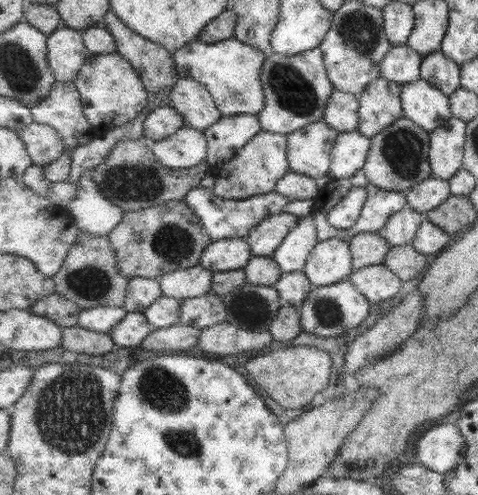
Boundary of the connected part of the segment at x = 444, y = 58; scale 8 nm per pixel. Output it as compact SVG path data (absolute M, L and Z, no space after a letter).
M442 50L433 52L424 57L421 79L451 95L462 89L462 65L449 58Z

